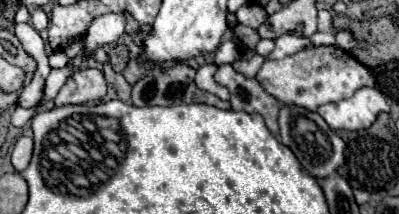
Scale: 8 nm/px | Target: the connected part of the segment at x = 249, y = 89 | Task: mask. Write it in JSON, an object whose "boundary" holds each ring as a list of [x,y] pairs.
{"boundary":[[[220,65],[216,75],[216,83],[228,87],[230,91],[230,103],[234,111],[244,111],[244,113],[258,113],[264,117],[266,127],[278,135],[278,109],[280,103],[268,95],[262,85],[256,79],[244,77],[238,73],[232,65]]]}

